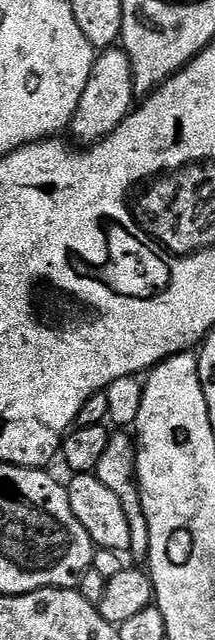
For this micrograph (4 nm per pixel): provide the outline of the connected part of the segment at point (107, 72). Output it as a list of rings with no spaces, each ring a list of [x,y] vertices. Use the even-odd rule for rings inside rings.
[[[119,46],[100,51],[93,62],[92,73],[89,74],[84,93],[77,104],[76,113],[72,116],[69,132],[76,136],[74,139],[80,145],[90,146],[97,140],[105,139],[113,130],[117,130],[117,126],[121,126],[123,119],[136,104],[133,66],[127,53]]]

